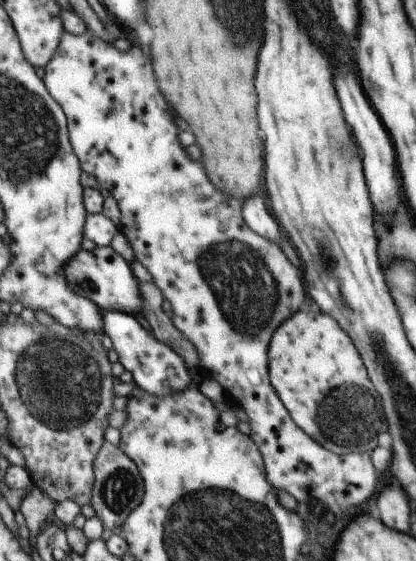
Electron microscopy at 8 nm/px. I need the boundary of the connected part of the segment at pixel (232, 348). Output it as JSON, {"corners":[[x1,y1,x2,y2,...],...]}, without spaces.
{"corners":[[68,32,63,37,59,51,56,52,51,63,45,68,43,79,52,97,55,97,55,100,67,113,71,142,74,151,79,155,83,171,96,177,99,186,101,185,101,187,110,191,112,196,116,197,119,208,121,209,120,231,126,235,132,244,135,251,135,259,146,267,153,277,152,281,163,291,165,299,172,305,172,319,176,327,187,335,187,338,190,339,199,351,201,360,203,361,200,374,214,377,224,387,226,393,232,395,235,403,248,416,248,424,251,429,248,437,259,447,260,453,262,453,265,478,277,491,281,489,287,491,294,497,296,502,306,501,309,503,310,500,322,502,325,505,324,511,332,512,335,517,336,515,338,517,340,515,342,517,348,517,348,509,350,507,360,510,360,503,364,499,368,499,374,493,374,489,376,489,376,475,374,475,374,469,370,465,371,457,368,457,364,451,336,455,330,450,324,449,324,446,321,446,319,442,313,440,307,433,304,433,304,430,301,430,292,421,287,408,283,405,274,387,269,382,267,366,269,339,273,330,285,319,288,319,302,305,302,301,304,301,304,291,302,291,300,275,298,275,298,271,292,267,292,263,282,255,282,251,272,241,268,241,266,237,260,237,260,234,257,234,255,230,251,230,244,223,244,220,240,217,240,203,234,201,234,199,230,199,230,196,226,192,223,192,210,180,204,163,202,161,196,161,194,163,194,159,190,159,190,155,184,149,184,145,180,145,180,127,176,123,176,109,166,101,164,93,160,91,160,85,158,85,158,79,156,79,154,67,152,67,152,57,146,55,144,47,140,47,140,45,132,45,131,43,130,49,122,52,113,48,111,42,104,41,101,37,92,35,90,32,81,36]]}

